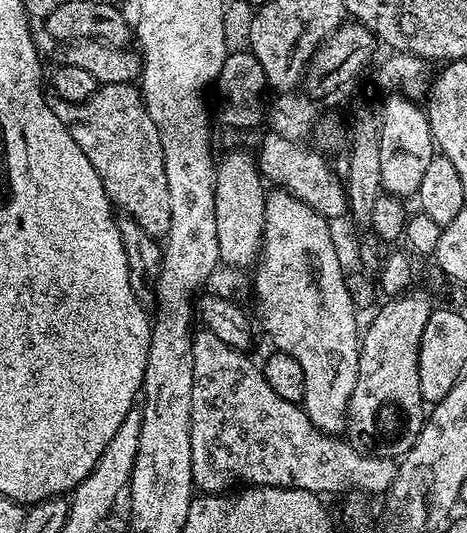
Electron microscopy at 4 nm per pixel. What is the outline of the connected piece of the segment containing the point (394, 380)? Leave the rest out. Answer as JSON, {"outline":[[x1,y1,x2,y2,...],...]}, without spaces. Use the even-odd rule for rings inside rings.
{"outline":[[419,286,412,287,402,296,388,299,387,304,379,308,379,313,371,320,371,325,364,327,359,341,359,373,357,386,349,398,347,428,356,436,360,445,375,444,374,451,381,456,401,458,417,442,425,419,425,401,421,394,421,374,419,373,419,347,421,334,425,334,425,322,429,322,433,311,431,296,422,292]]}

